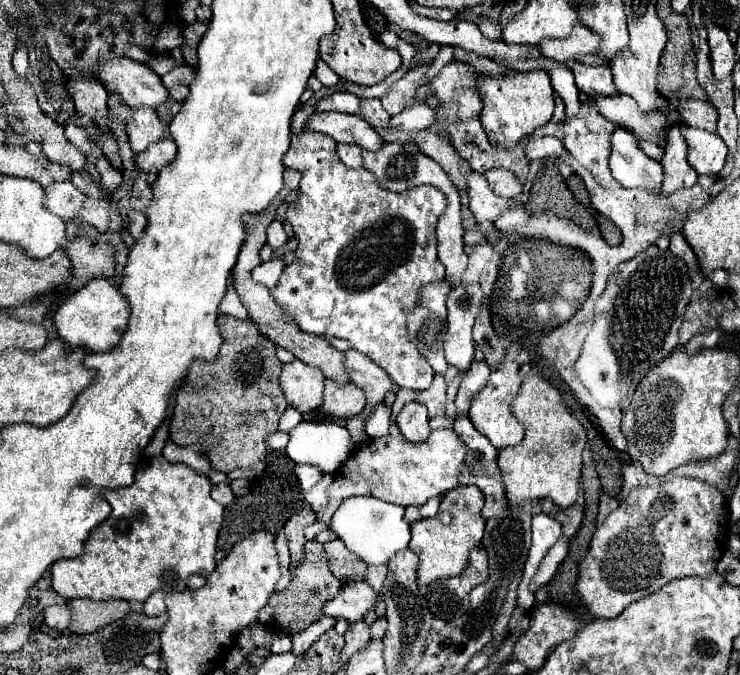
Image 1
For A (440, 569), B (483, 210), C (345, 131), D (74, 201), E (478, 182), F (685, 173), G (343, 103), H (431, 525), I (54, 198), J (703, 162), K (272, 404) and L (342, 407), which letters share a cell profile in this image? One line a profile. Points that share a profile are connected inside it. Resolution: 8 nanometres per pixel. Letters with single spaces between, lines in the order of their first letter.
A H
B E
C
D I
F
G
J
K
L

